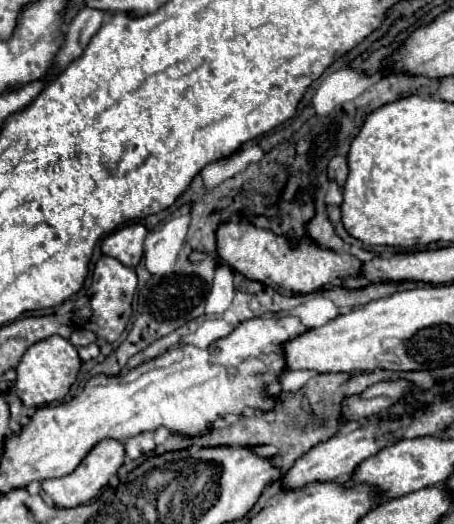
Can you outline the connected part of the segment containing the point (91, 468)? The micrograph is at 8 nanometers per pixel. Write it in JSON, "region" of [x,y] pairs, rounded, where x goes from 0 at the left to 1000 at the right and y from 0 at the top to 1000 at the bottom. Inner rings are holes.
{"region":[[[227,840],[218,844],[192,870],[187,878],[165,893],[165,901],[139,908],[139,912],[112,912],[112,916],[95,916],[90,920],[90,935],[99,939],[99,954],[130,969],[165,969],[165,966],[178,966],[187,958],[196,958],[200,950],[209,950],[222,931],[236,927],[240,920],[240,908],[258,905],[262,889],[271,885],[271,874],[275,874],[275,863],[271,863],[271,847],[258,844],[258,840]]]}

